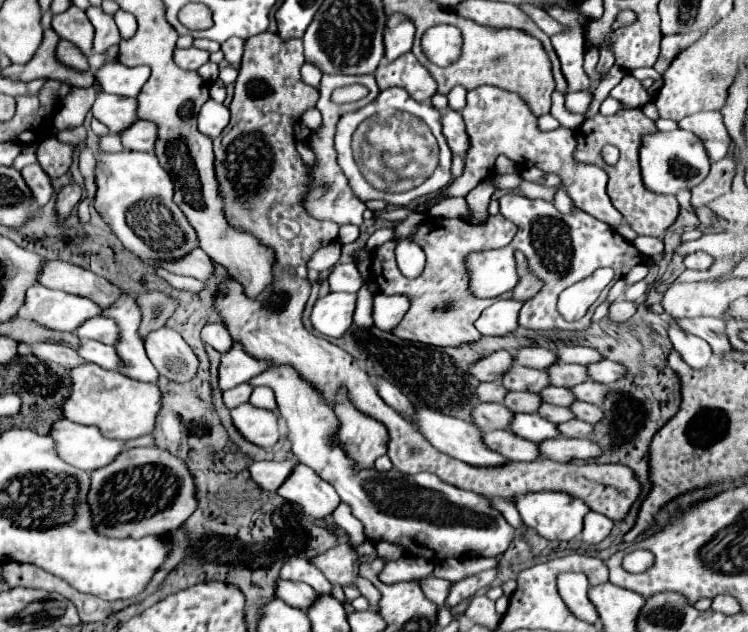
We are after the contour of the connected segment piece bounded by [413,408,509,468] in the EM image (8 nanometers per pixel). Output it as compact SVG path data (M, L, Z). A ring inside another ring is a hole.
M417 408L417 414L413 416L415 418L415 424L417 424L417 430L441 452L449 454L451 458L457 458L457 460L463 460L465 464L469 466L477 466L477 468L493 468L493 466L503 466L507 464L509 460L505 456L501 456L499 452L487 448L483 444L483 434L477 426L469 424L469 422L463 422L463 420L457 420L453 416L441 416L441 412L433 412L429 408Z

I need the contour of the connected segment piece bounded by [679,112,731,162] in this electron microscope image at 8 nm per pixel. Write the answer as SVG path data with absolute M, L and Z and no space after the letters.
M699 112L699 114L687 116L679 122L679 126L683 130L697 134L703 140L707 154L713 162L727 156L729 146L731 146L731 136L719 112Z

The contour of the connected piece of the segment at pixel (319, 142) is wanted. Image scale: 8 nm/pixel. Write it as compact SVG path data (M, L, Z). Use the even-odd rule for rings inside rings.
M323 74L319 92L321 92L321 96L319 96L319 100L317 100L317 108L319 108L319 112L323 114L323 128L311 136L311 148L313 148L315 156L317 156L317 166L311 168L311 178L313 178L313 180L311 180L311 184L309 184L305 208L309 210L311 216L317 216L317 218L321 218L321 220L333 220L333 222L337 222L337 224L357 224L357 226L361 226L361 224L363 224L363 212L367 210L367 206L365 206L365 202L361 202L361 200L353 194L353 190L351 190L351 186L349 186L343 170L341 170L339 164L337 164L337 152L335 152L335 148L333 148L333 136L335 136L335 124L337 124L337 120L339 120L343 114L353 112L353 110L359 110L359 108L363 108L365 104L373 102L375 96L379 94L379 86L377 86L377 82L375 82L375 76L371 76L371 74L369 74L369 76ZM347 84L363 84L363 86L369 88L369 94L367 94L363 100L355 102L355 104L333 104L333 102L329 100L331 92L333 92L335 88L347 86Z

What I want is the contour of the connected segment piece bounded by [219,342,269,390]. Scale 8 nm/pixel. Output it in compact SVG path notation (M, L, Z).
M233 344L229 352L221 356L219 366L219 386L221 390L235 388L243 382L249 382L253 376L261 374L265 368L269 368L269 360L257 360L249 356L249 352L243 348L243 344Z

